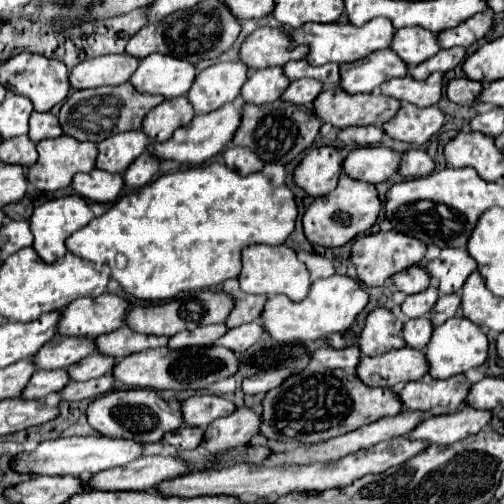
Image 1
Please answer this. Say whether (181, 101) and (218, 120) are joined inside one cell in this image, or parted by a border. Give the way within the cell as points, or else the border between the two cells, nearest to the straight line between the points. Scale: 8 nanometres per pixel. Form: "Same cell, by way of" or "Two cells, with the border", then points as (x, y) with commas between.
Two cells, with the border (151, 143), (163, 144), (165, 141), (170, 140), (178, 128), (192, 121), (195, 114)

